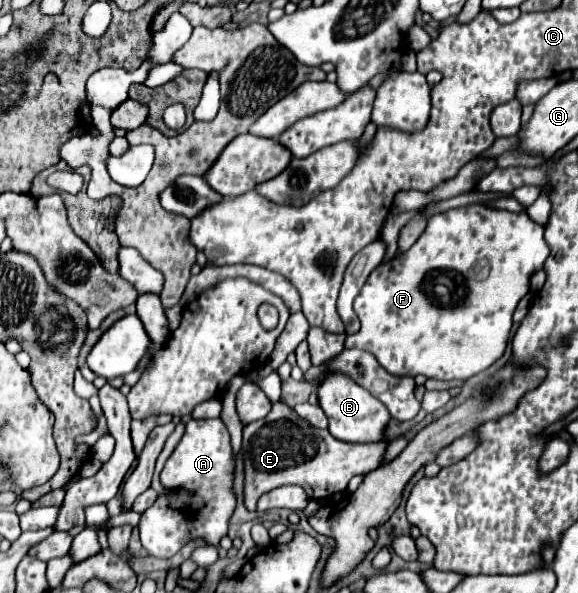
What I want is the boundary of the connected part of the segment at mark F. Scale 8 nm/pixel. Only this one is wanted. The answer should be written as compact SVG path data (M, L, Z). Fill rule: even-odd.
M466 205L438 213L428 221L424 233L408 251L398 253L370 273L354 299L354 311L362 329L356 335L348 335L344 347L370 351L392 375L470 379L504 355L512 329L512 313L528 293L530 277L542 269L548 255L544 227L534 223L524 211L512 213L486 205ZM478 259L488 259L490 263ZM472 265L474 277L470 275Z

